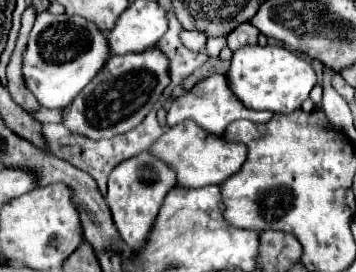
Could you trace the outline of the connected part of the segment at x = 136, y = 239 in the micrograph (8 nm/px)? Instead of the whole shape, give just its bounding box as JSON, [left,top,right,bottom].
[106,152,176,254]

